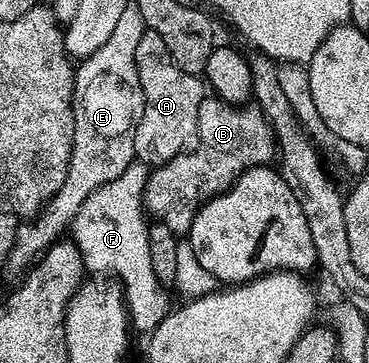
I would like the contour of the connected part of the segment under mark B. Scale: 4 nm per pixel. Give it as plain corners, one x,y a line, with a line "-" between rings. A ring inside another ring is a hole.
217,97
203,98
198,110
196,146
172,157
167,163
157,164
147,174
146,188
142,194
145,210
151,220
168,225
168,229
172,229
179,237
185,236
202,204
206,203
213,195
219,195
220,192
226,191
250,167
269,164
275,155
274,130
270,128
268,121
263,117
262,111
257,105
238,106
226,103

